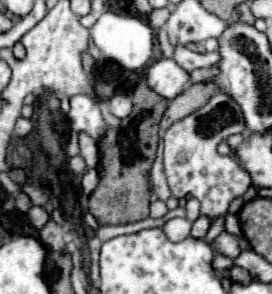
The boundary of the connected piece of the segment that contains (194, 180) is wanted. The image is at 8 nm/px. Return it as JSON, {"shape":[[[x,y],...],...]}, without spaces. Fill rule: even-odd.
{"shape":[[[216,93],[202,109],[174,123],[164,135],[164,171],[168,185],[176,199],[196,197],[202,203],[202,215],[216,217],[228,213],[230,203],[236,197],[242,197],[252,185],[250,177],[230,155],[218,155],[216,147],[232,133],[244,133],[246,123],[240,107],[226,93]]]}

